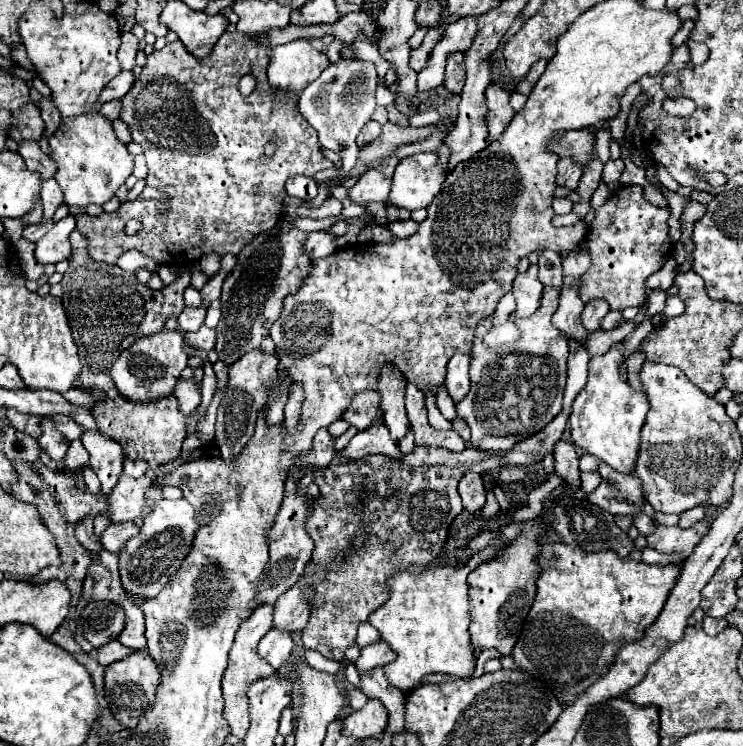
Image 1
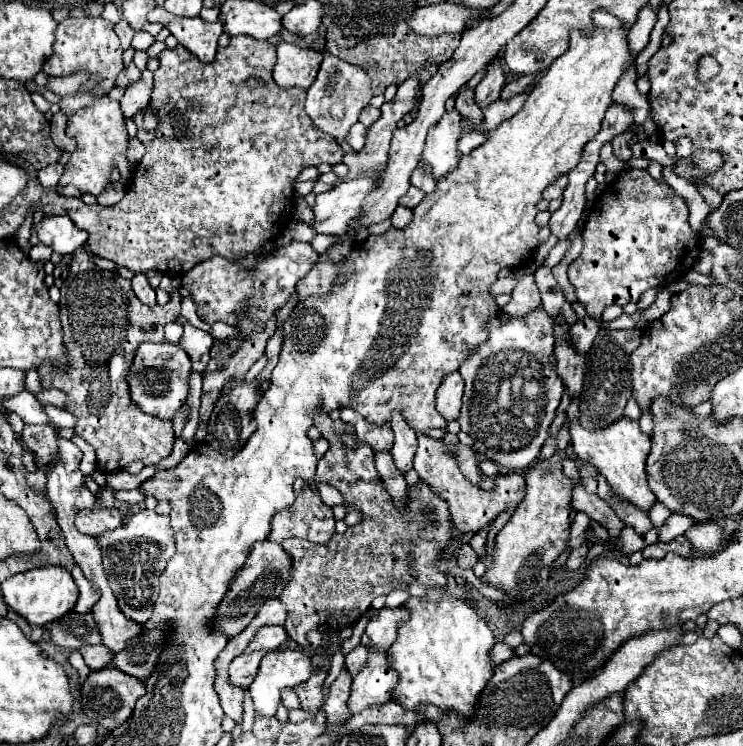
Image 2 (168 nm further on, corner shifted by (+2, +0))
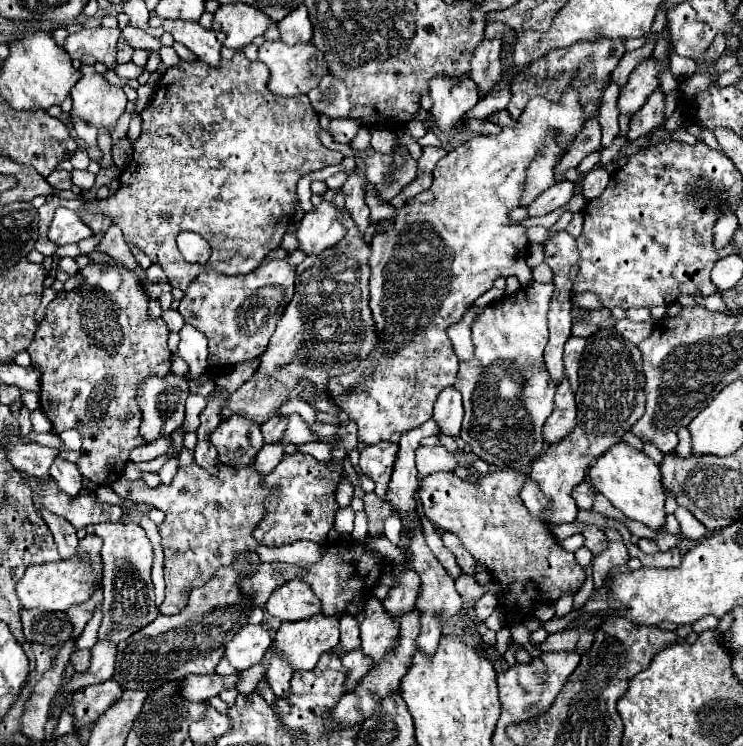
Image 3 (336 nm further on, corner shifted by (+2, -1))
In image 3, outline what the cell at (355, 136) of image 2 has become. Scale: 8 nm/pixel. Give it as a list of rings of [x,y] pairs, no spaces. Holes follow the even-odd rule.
[[[330,119],[330,135],[338,143],[350,143],[358,129],[360,125],[352,119]]]

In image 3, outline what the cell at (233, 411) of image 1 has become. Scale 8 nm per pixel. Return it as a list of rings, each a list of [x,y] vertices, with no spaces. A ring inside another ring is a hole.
[[[228,419],[212,433],[212,445],[220,453],[222,465],[248,467],[256,461],[256,453],[264,445],[260,427],[254,427],[250,419]]]

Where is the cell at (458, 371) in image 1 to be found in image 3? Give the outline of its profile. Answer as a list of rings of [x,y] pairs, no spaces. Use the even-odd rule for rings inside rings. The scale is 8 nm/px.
[[[446,387],[434,405],[434,421],[438,423],[440,433],[458,437],[460,427],[462,427],[462,417],[464,417],[464,407],[462,407],[462,395],[458,395],[458,389]]]

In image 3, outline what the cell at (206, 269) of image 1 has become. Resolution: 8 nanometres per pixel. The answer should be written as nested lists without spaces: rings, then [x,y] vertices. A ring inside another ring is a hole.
[[[286,259],[270,261],[264,267],[246,275],[218,275],[216,271],[204,271],[190,283],[186,297],[180,301],[180,315],[184,323],[196,327],[208,337],[208,369],[228,369],[244,361],[260,357],[274,333],[282,311],[294,295],[296,271]]]

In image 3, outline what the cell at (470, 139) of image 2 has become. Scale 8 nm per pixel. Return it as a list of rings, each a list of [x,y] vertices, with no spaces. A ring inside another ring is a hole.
[[[433,146],[423,147],[423,153],[417,161],[417,171],[431,173],[437,162],[447,154],[443,148]]]

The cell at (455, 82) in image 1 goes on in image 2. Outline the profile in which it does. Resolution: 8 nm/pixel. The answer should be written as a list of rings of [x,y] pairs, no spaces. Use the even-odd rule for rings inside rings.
[[[462,86],[458,90],[458,94],[456,94],[456,110],[464,118],[468,118],[470,122],[478,122],[478,118],[482,118],[482,112],[474,102],[474,90],[468,88],[468,86]]]

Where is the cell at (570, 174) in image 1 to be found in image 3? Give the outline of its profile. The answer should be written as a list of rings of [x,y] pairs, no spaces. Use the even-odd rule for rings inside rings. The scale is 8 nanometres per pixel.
[[[560,181],[556,185],[552,185],[550,189],[546,189],[530,207],[528,207],[528,215],[530,217],[542,217],[548,215],[552,211],[556,211],[558,207],[564,207],[574,195],[574,183],[572,181]]]

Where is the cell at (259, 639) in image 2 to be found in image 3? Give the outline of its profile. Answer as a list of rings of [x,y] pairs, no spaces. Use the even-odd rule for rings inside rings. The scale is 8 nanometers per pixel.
[[[246,625],[234,635],[230,643],[226,643],[224,657],[234,669],[248,669],[262,661],[270,643],[270,633],[262,625]]]

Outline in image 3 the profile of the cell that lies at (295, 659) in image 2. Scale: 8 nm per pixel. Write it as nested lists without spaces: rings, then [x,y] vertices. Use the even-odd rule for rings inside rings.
[[[312,615],[310,619],[300,619],[300,621],[284,621],[274,637],[274,645],[272,651],[274,653],[282,653],[290,659],[292,669],[300,669],[300,671],[310,671],[316,667],[318,659],[322,653],[332,651],[338,645],[338,621],[340,615]]]

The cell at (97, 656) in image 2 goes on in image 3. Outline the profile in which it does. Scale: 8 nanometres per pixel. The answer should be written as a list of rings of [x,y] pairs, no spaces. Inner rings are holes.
[[[80,649],[80,651],[74,651],[72,655],[72,665],[78,673],[86,671],[88,665],[90,665],[90,649]]]

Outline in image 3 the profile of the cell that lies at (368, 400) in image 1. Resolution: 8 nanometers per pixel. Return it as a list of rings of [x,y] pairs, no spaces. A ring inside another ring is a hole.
[[[378,443],[374,447],[366,447],[360,453],[360,467],[362,471],[376,483],[376,495],[384,497],[386,487],[394,469],[398,445],[396,443]]]

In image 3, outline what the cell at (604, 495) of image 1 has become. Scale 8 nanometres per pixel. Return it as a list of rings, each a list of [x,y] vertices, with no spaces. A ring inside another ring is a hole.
[[[678,507],[678,509],[676,509],[676,517],[678,517],[678,521],[680,521],[680,527],[682,527],[682,533],[684,533],[686,539],[700,541],[700,539],[704,539],[704,537],[708,535],[706,527],[704,527],[688,509]]]

